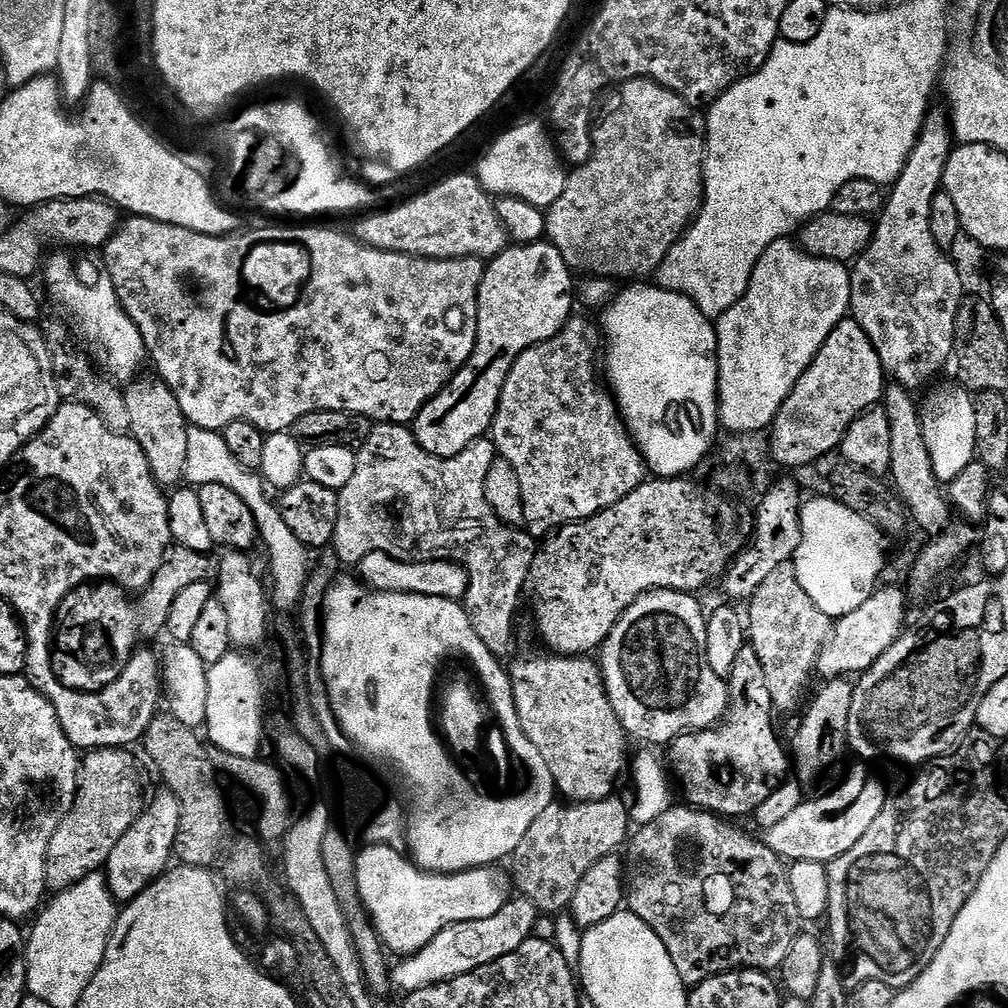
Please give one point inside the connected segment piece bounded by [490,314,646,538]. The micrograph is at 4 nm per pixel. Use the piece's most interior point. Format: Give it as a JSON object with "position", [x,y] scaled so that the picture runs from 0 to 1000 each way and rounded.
{"position":[561,434]}

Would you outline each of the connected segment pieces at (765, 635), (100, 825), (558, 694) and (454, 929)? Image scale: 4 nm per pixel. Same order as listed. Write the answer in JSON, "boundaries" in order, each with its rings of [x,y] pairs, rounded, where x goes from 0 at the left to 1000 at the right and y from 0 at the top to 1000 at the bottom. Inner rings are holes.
{"boundaries":[[[[786,558],[772,562],[772,565],[761,571],[741,603],[740,627],[744,641],[752,649],[752,657],[756,657],[756,666],[760,668],[767,703],[771,707],[786,706],[793,700],[794,693],[795,698],[799,693],[798,686],[808,672],[813,646],[825,630],[826,612],[815,609],[815,605],[804,597],[804,589],[796,585]]],[[[99,742],[84,747],[75,792],[47,837],[46,881],[49,886],[64,885],[69,877],[99,865],[121,828],[142,808],[147,797],[146,791],[143,792],[143,776],[128,746],[125,742]]],[[[540,647],[516,651],[508,663],[506,659],[510,700],[518,724],[531,749],[540,753],[561,795],[600,794],[612,785],[611,773],[619,762],[625,734],[605,700],[599,670],[590,654]]],[[[508,891],[494,907],[474,914],[454,915],[438,923],[421,941],[409,948],[402,948],[397,957],[390,959],[387,972],[390,977],[398,980],[398,985],[417,984],[423,978],[438,976],[443,972],[454,970],[458,966],[466,966],[474,962],[474,958],[482,958],[502,946],[506,942],[514,942],[518,935],[529,928],[534,910],[532,901],[519,891]]]]}

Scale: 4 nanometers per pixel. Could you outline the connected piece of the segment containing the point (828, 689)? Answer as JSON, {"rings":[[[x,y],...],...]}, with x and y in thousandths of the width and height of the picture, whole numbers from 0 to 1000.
{"rings":[[[833,673],[817,680],[810,687],[806,695],[801,695],[802,704],[798,708],[798,716],[790,726],[790,735],[785,745],[788,747],[788,762],[794,765],[794,770],[802,774],[813,762],[821,762],[833,754],[833,749],[842,745],[841,717],[843,716],[843,696],[847,696],[847,682],[844,678],[836,679]]]}

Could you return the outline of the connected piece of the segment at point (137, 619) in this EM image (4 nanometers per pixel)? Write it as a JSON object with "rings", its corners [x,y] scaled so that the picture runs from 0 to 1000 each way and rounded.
{"rings":[[[172,543],[147,582],[138,588],[136,599],[124,584],[110,577],[84,577],[65,589],[56,606],[52,644],[52,663],[63,681],[74,687],[100,687],[109,681],[109,677],[125,665],[129,653],[140,642],[139,627],[143,631],[162,628],[167,622],[173,593],[192,577],[211,574],[210,554],[204,548]]]}

